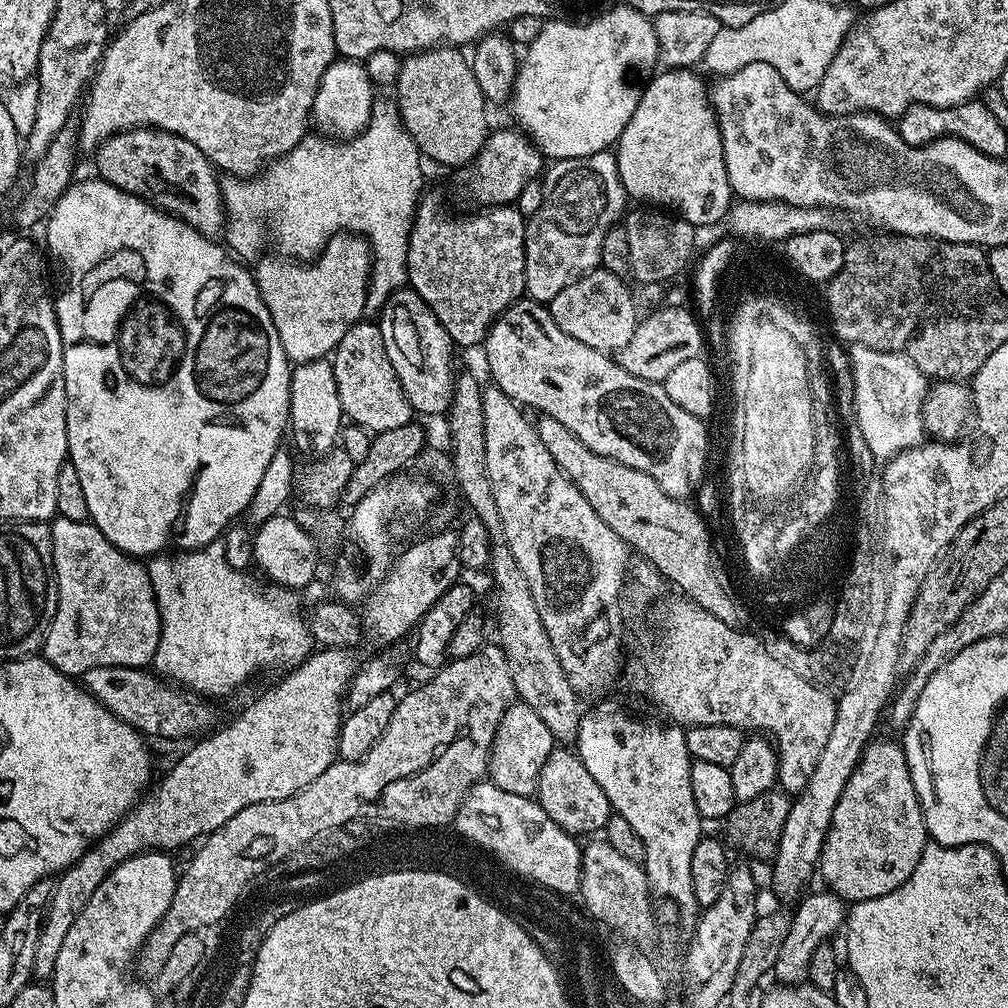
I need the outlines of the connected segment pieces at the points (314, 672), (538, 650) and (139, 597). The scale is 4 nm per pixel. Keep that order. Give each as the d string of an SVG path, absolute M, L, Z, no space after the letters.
M321 647L305 656L295 667L288 670L293 672L286 673L273 688L266 689L249 708L242 709L240 717L233 724L226 725L221 732L213 731L205 735L201 739L205 740L194 745L161 778L160 784L153 783L137 800L135 806L106 835L84 851L82 858L78 858L55 877L52 897L48 900L48 911L38 938L38 951L34 954L32 975L37 981L44 982L51 977L54 962L58 962L58 950L62 950L62 942L70 926L74 926L74 918L82 914L86 902L90 902L90 894L94 894L94 890L102 886L102 882L119 864L140 852L173 850L172 848L180 848L191 840L199 841L226 822L230 822L230 818L234 818L238 810L246 810L246 806L258 802L290 798L295 792L314 782L314 778L318 778L322 770L331 767L337 759L336 743L342 719L340 703L345 703L348 686L354 673L352 654L346 648Z
M496 515L496 524L485 524L491 539L492 550L488 559L488 574L491 574L496 588L496 624L498 626L498 646L507 658L510 668L512 685L521 703L530 706L533 712L541 718L546 728L550 730L553 739L563 745L575 743L577 728L582 715L578 710L578 700L571 682L568 680L567 669L561 665L561 660L554 652L549 635L542 626L533 595L530 594L529 583L519 569L504 543L504 531L501 518Z
M57 515L50 524L52 530L52 574L56 577L56 613L48 633L44 636L42 655L55 666L58 671L64 672L73 678L83 677L86 670L94 670L94 666L126 666L127 668L147 669L152 663L154 654L158 650L158 638L160 637L160 611L156 605L156 595L152 589L152 583L148 577L148 569L137 557L127 556L118 546L114 546L98 530L96 525L83 520L82 522L70 522L70 518L62 518Z

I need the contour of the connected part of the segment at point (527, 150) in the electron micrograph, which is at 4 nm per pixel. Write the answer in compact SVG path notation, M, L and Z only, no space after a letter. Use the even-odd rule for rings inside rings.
M500 128L489 131L488 141L469 164L459 169L458 175L468 180L468 192L480 206L508 206L522 194L526 182L537 179L545 171L546 158L523 131Z

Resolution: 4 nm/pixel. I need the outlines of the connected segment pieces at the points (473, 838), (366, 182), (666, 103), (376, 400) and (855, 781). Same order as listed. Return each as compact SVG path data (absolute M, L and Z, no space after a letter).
M490 782L478 783L470 789L456 811L454 828L469 845L479 841L495 849L501 865L507 871L518 876L528 876L541 889L579 893L581 841L562 830L558 822L551 820L535 799L498 790L498 786Z
M377 99L372 117L356 136L344 139L323 134L309 134L285 154L264 165L255 176L241 178L229 175L220 185L224 196L223 239L237 257L259 257L265 251L268 228L272 240L285 256L300 262L314 261L332 236L340 232L360 233L368 240L372 252L371 276L368 282L367 311L379 313L392 292L408 284L408 243L416 206L425 191L422 157L414 138L400 123L397 105L391 99Z
M665 69L659 71L654 77L649 79L649 82L641 91L638 106L635 107L634 114L631 115L630 121L626 124L626 129L623 130L619 137L614 150L616 157L616 165L619 168L620 181L623 182L624 191L629 196L634 196L638 200L650 202L652 206L657 206L669 211L675 215L683 217L684 220L690 222L697 228L710 226L718 221L720 223L727 217L731 209L734 193L729 184L729 175L726 171L725 150L722 146L721 130L717 125L715 113L711 108L710 94L707 83L697 75L698 72L691 69Z
M359 322L350 326L330 359L334 382L338 382L338 398L342 402L345 417L351 423L375 434L406 426L414 420L410 402L398 382L398 374L394 374L394 366L390 366L390 354L386 354L386 342L382 342L379 323Z
M873 739L864 748L854 774L850 774L846 790L842 790L842 798L838 798L838 806L834 806L834 818L820 851L818 876L845 902L882 898L882 894L898 890L898 886L914 874L914 866L918 866L929 842L928 827L910 778L910 766L903 747L897 741L895 744L892 740Z

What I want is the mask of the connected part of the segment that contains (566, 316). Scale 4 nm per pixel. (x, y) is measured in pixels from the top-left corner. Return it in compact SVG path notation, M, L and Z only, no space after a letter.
M603 266L595 268L566 286L566 290L554 294L546 307L554 322L558 322L558 326L566 330L570 338L578 338L578 342L586 342L586 346L599 352L614 354L630 340L630 334L634 334L638 323L632 292L623 280L621 275L608 272Z

